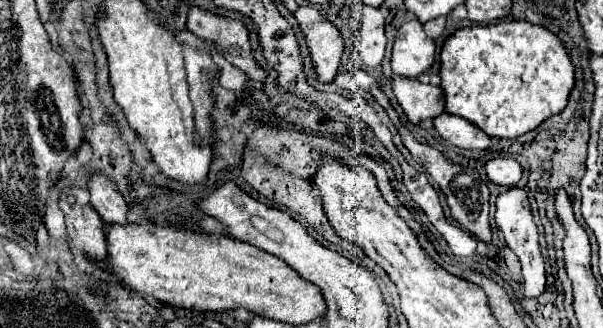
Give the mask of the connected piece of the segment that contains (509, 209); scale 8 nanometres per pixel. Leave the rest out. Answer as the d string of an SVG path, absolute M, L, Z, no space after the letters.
M511 187L505 193L501 193L497 197L497 209L495 209L495 223L499 227L499 231L505 237L505 245L519 257L521 261L521 273L523 273L523 291L525 297L539 297L545 291L545 263L539 251L539 235L537 235L537 225L533 223L533 215L531 215L531 207L529 207L529 199L525 189L519 187Z

